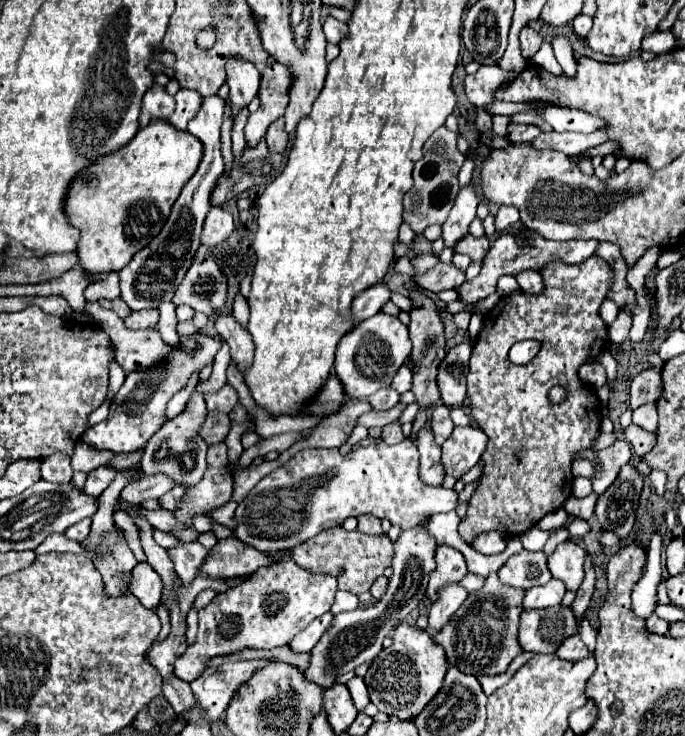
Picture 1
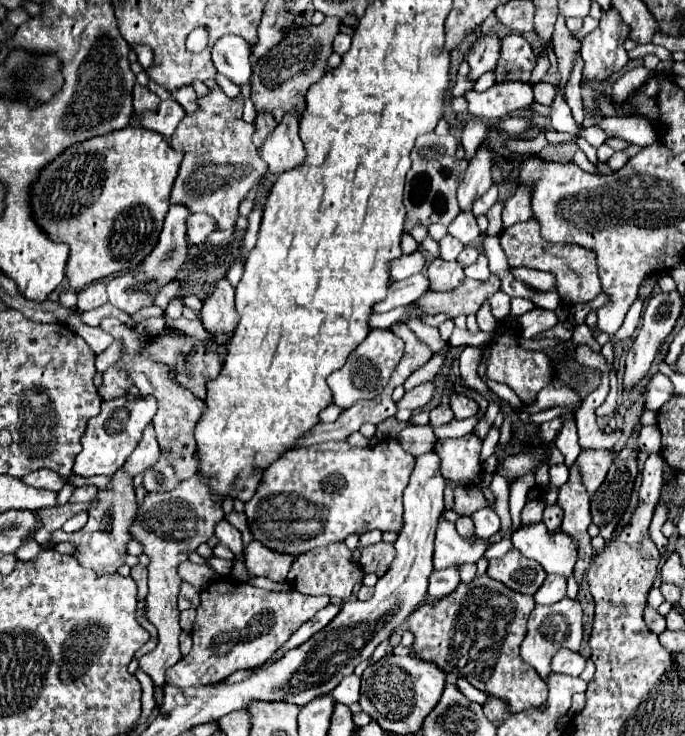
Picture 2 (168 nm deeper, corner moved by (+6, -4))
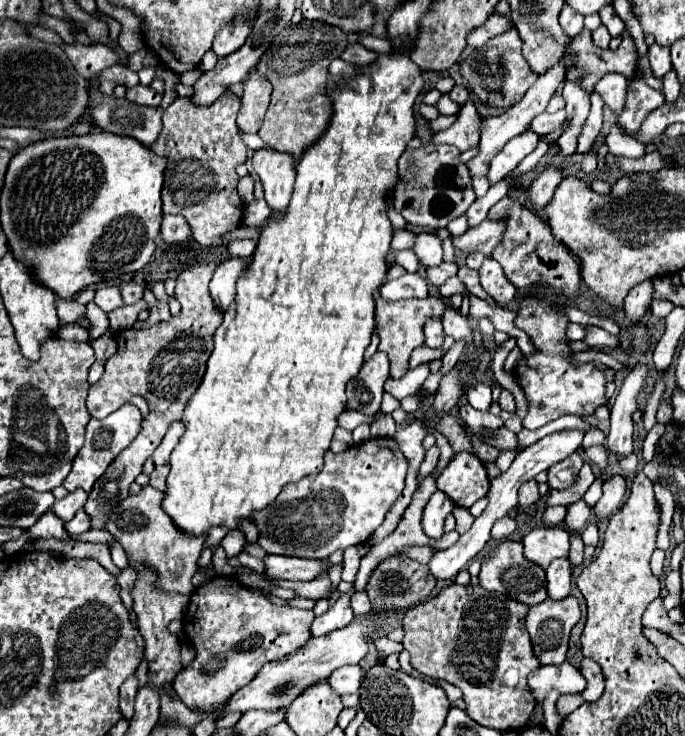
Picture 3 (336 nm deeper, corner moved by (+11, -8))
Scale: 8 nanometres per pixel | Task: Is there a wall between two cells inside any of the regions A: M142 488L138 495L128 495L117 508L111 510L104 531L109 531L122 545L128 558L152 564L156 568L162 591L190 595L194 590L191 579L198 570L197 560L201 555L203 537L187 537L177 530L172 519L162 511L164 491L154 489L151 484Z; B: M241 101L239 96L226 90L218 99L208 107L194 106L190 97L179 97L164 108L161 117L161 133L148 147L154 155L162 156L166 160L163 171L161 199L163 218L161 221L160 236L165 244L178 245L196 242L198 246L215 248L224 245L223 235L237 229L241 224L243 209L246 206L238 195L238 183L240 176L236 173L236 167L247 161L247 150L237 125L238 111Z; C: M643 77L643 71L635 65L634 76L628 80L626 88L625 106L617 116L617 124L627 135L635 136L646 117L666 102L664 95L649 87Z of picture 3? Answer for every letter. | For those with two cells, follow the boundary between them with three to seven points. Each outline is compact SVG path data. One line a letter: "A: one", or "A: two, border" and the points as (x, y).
A: one
B: two, border (164, 214), (178, 214), (185, 221), (185, 225), (189, 229), (190, 240)
C: one

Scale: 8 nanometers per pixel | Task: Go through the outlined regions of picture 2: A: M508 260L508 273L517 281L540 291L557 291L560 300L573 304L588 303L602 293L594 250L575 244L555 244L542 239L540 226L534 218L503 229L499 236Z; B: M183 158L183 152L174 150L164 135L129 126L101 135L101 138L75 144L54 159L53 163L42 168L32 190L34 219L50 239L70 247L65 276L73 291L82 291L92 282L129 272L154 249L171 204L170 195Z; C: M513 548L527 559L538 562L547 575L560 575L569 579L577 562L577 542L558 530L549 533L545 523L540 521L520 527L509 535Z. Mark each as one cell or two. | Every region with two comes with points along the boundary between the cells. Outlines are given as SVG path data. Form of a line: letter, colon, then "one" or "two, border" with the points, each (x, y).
A: two, border (508, 268), (528, 266), (536, 267), (540, 270), (549, 270), (556, 276), (556, 290)
B: one
C: one

